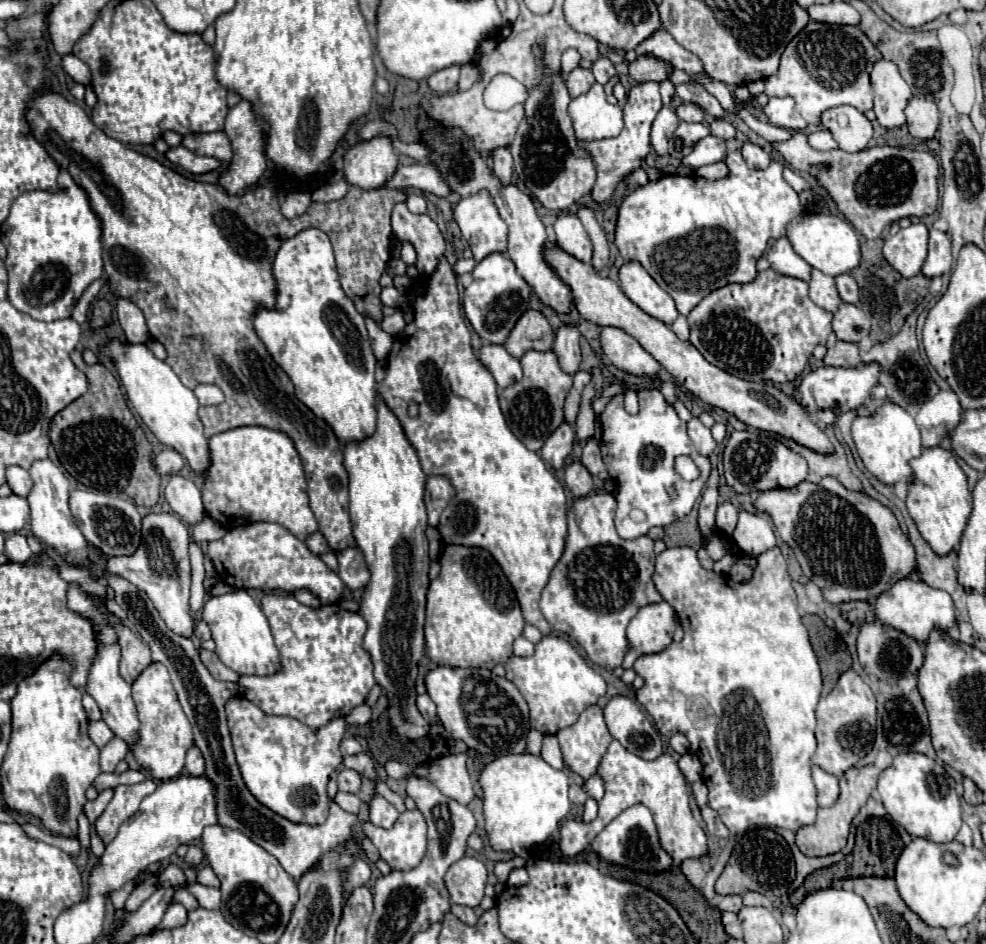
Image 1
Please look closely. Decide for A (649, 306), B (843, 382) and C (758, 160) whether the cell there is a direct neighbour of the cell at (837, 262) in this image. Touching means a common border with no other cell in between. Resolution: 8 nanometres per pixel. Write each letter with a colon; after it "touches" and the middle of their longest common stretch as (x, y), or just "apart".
A: apart
B: apart
C: apart

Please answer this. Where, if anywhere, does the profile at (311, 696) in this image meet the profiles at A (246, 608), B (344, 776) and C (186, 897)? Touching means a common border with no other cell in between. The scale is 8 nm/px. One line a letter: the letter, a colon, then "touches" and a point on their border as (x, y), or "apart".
A: touches (275, 646)
B: apart
C: apart

